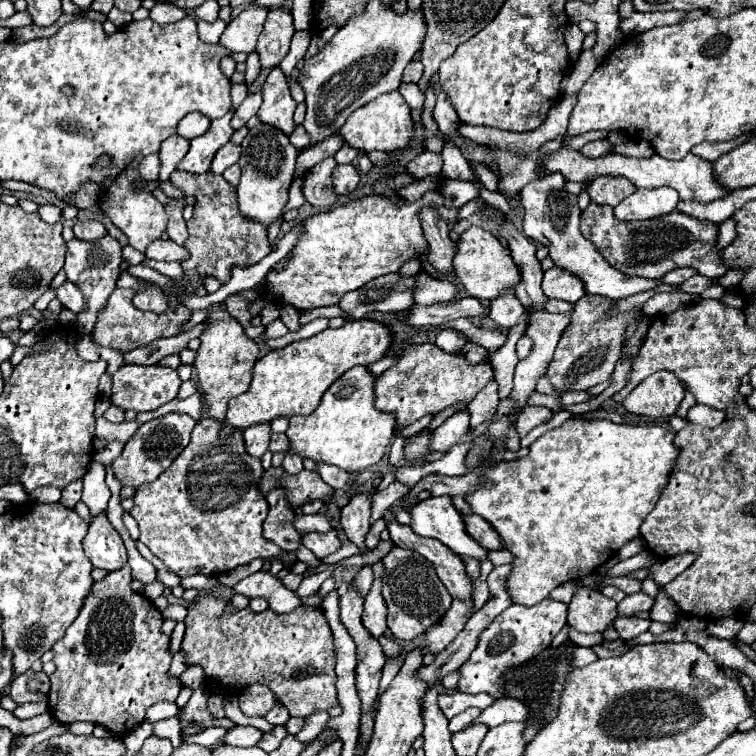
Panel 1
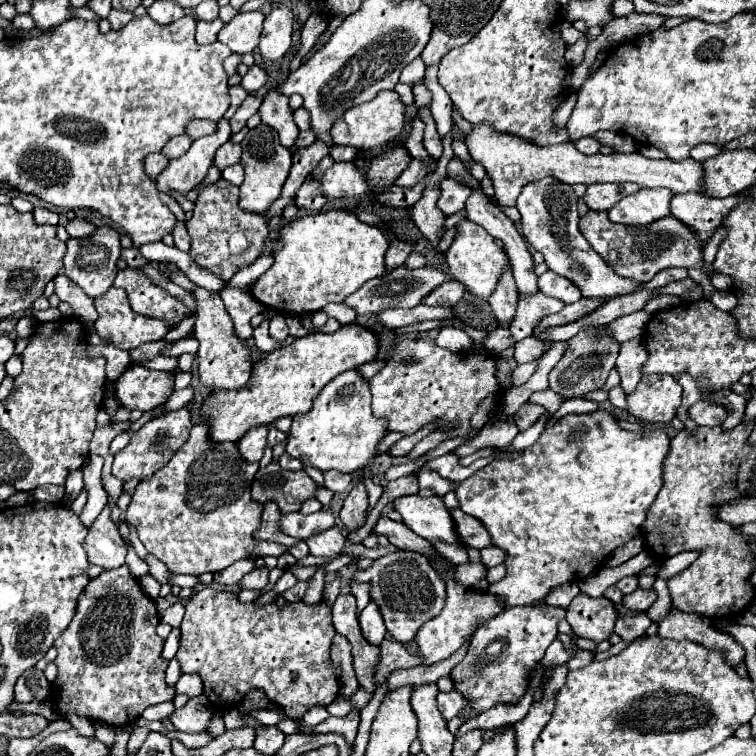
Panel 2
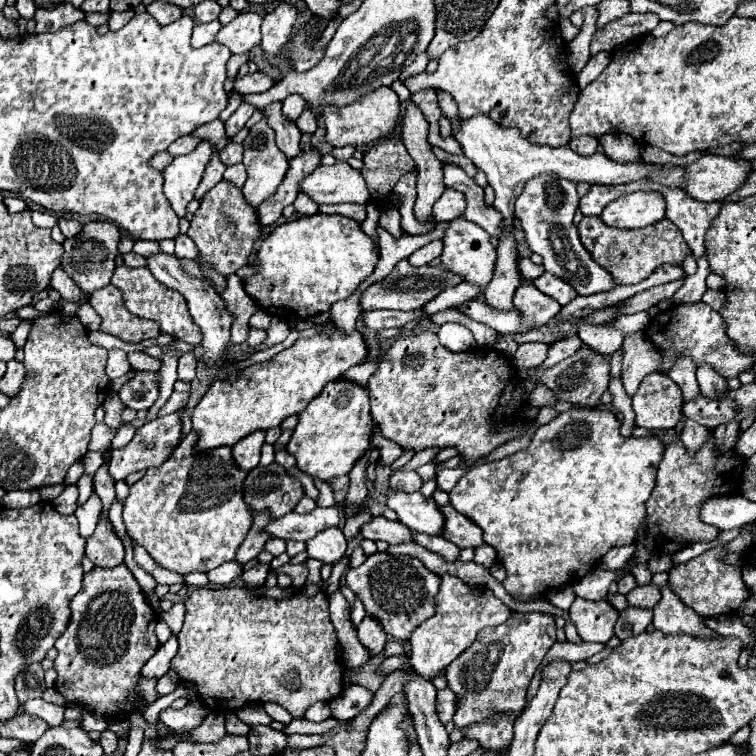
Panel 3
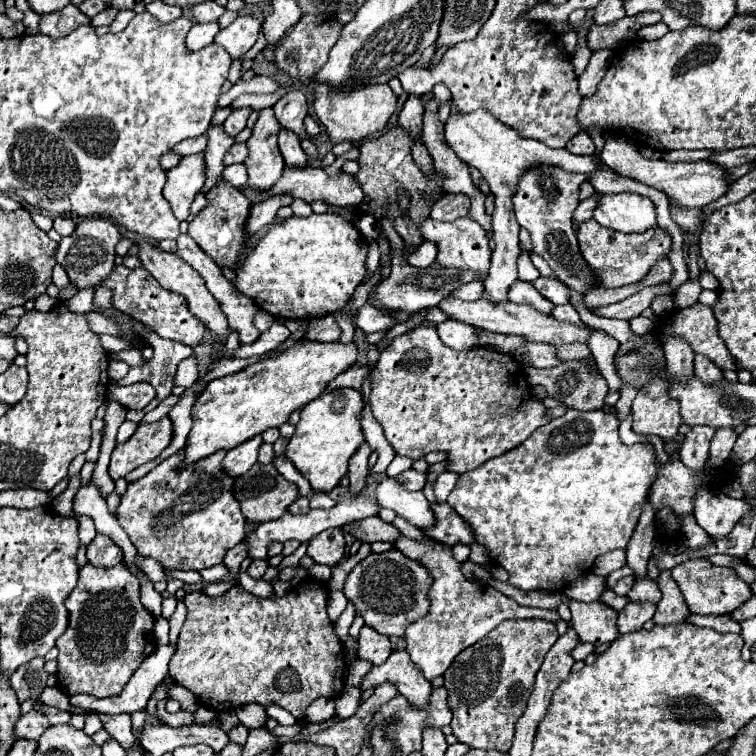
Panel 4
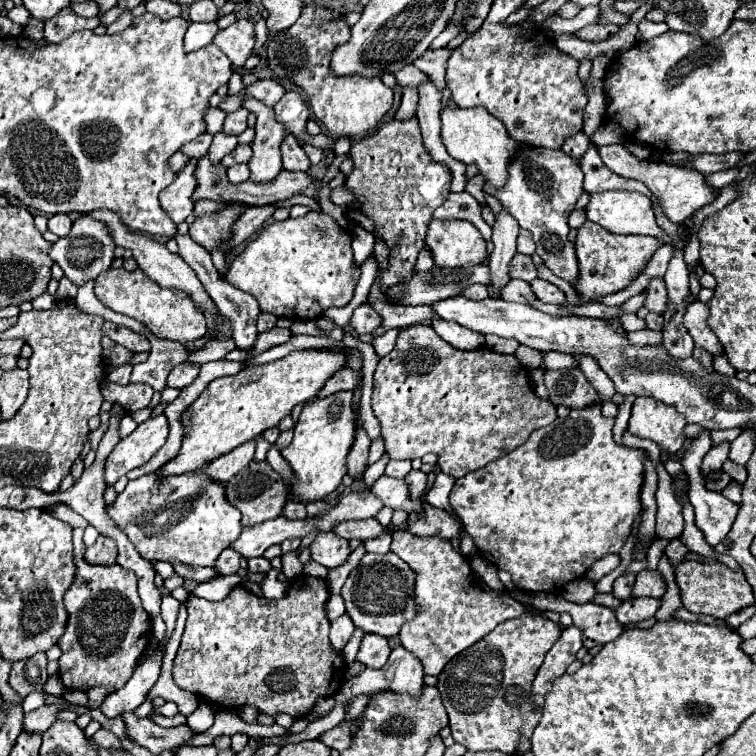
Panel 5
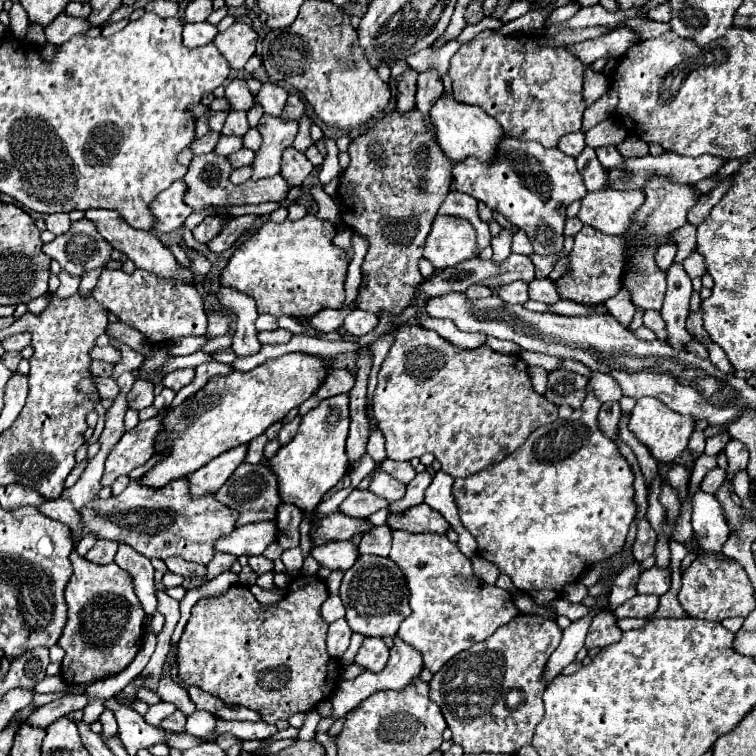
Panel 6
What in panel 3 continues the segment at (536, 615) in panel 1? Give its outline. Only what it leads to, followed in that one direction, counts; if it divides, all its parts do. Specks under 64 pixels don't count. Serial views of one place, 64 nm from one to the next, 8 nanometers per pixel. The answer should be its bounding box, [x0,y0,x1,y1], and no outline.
[446,612,556,750]

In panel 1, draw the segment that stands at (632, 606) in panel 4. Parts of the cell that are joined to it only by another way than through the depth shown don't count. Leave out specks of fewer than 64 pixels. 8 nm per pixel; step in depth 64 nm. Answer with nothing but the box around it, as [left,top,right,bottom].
[614,616,650,640]

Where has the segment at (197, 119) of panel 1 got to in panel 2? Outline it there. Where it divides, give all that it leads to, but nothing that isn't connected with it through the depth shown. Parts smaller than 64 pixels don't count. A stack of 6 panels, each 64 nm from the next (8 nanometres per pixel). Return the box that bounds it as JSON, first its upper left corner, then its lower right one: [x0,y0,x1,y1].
[186,120,218,138]

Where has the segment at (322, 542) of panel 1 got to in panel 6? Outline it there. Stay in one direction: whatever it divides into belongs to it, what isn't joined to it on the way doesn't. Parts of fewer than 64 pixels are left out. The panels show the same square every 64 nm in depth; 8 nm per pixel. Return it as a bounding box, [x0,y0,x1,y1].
[312,542,358,570]

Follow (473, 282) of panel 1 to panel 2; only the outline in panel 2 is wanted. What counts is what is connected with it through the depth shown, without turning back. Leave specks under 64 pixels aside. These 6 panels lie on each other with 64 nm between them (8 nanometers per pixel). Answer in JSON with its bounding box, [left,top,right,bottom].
[444,220,508,300]

